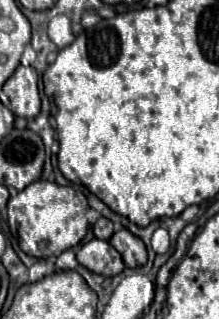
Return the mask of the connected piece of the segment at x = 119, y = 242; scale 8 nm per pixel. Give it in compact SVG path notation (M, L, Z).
M127 229L117 231L117 233L109 239L109 243L121 253L121 257L123 257L123 261L125 261L127 267L135 269L135 267L141 267L141 265L147 263L145 243L143 243L139 237L135 237L133 233L129 233Z

